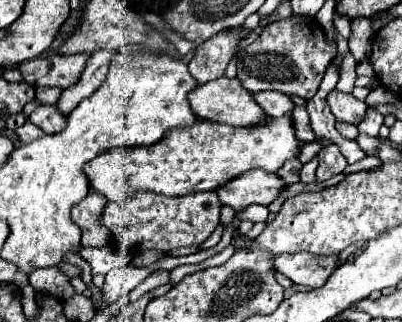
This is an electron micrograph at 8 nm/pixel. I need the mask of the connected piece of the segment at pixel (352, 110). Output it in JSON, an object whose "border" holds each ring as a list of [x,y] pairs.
{"border":[[[337,88],[329,92],[327,104],[329,104],[329,108],[337,120],[349,122],[349,124],[359,124],[365,116],[365,110],[367,110],[365,102],[357,100],[353,94],[339,92]]]}

